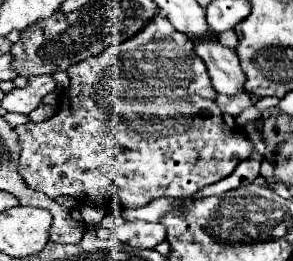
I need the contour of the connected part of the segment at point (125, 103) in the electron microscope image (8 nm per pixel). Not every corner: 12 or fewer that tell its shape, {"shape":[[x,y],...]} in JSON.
{"shape":[[164,16],[68,66],[18,172],[140,208],[248,158]]}

